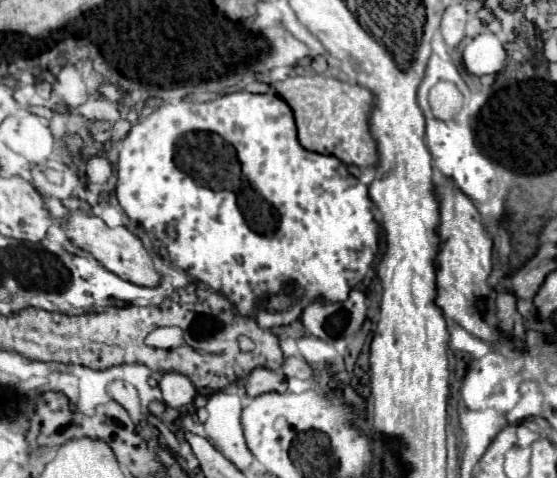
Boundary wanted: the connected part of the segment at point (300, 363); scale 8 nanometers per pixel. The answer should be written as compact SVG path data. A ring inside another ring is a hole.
M287 358L283 362L283 374L287 378L295 376L295 378L301 378L301 380L311 380L315 370L311 364L307 364L303 358Z

